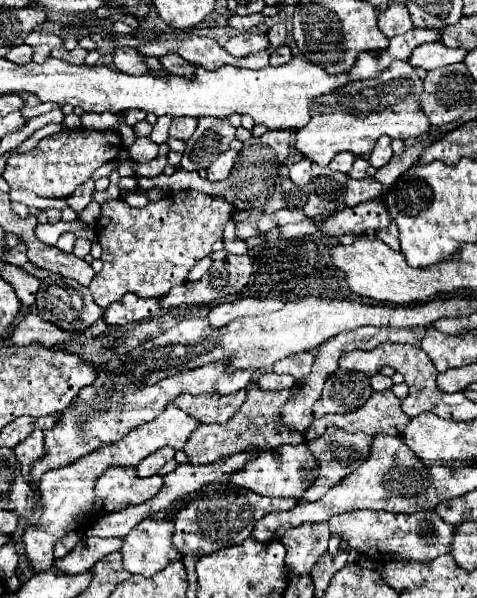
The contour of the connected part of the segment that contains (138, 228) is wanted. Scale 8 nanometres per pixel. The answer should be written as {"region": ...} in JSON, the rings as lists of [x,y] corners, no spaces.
{"region":[[[179,190],[175,194],[169,192],[157,202],[149,200],[149,204],[143,208],[133,208],[123,198],[103,202],[101,216],[95,224],[95,234],[103,248],[103,256],[101,256],[103,270],[89,284],[93,300],[101,308],[107,308],[109,304],[121,300],[127,292],[133,292],[141,298],[153,298],[153,296],[159,298],[159,296],[165,296],[173,286],[185,284],[191,268],[201,258],[205,258],[213,252],[211,246],[215,240],[221,240],[223,228],[231,220],[233,210],[235,210],[235,206],[227,198],[209,196],[199,190]]]}

